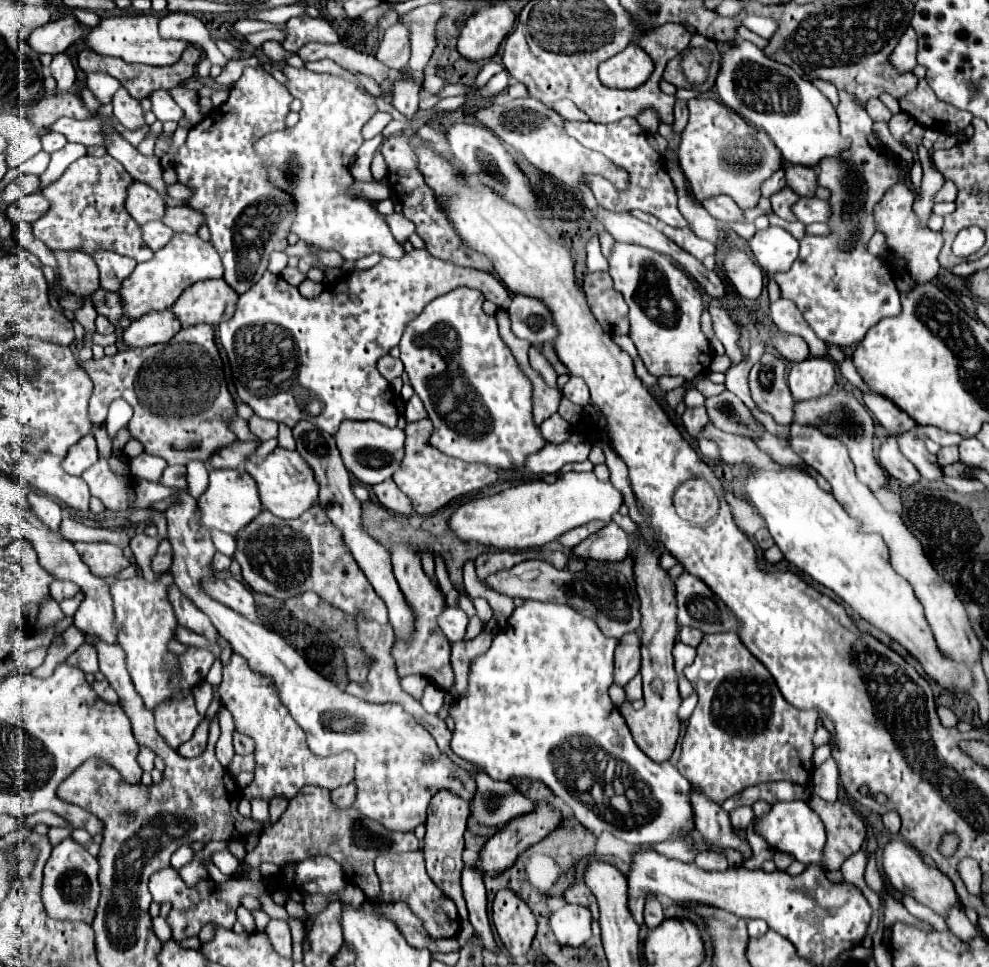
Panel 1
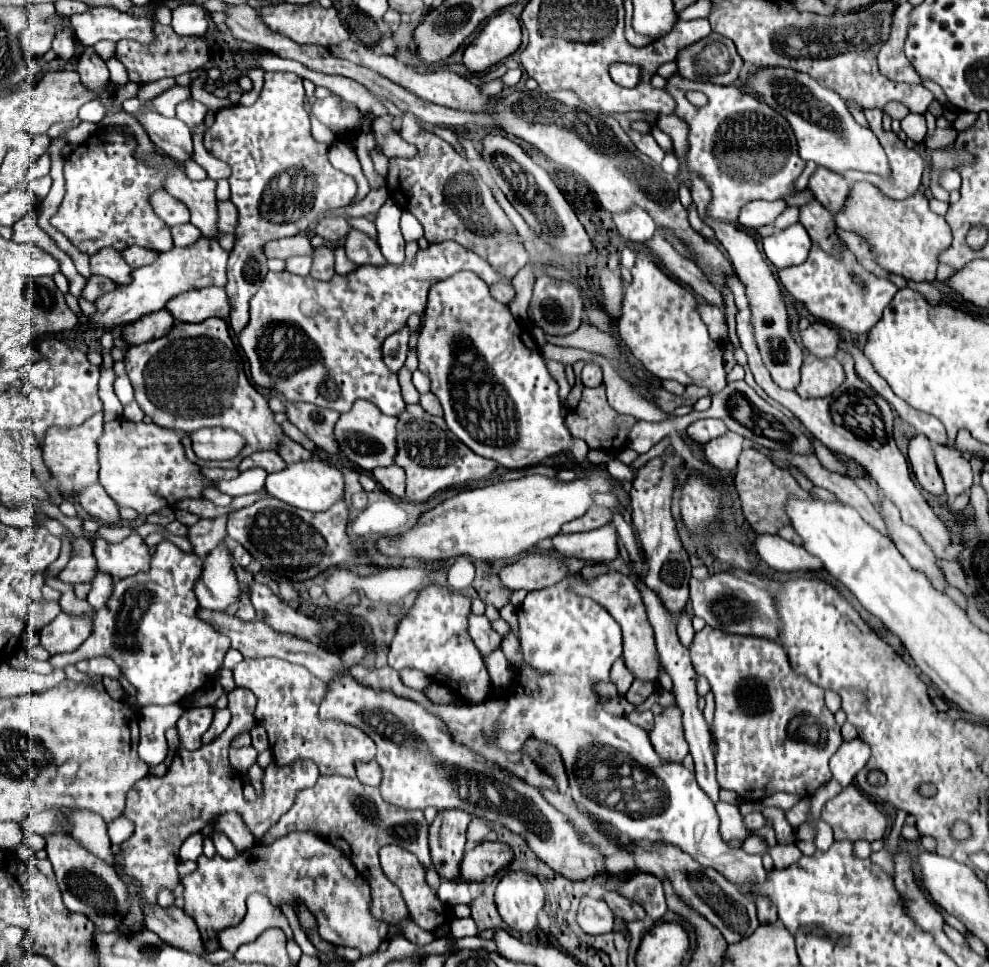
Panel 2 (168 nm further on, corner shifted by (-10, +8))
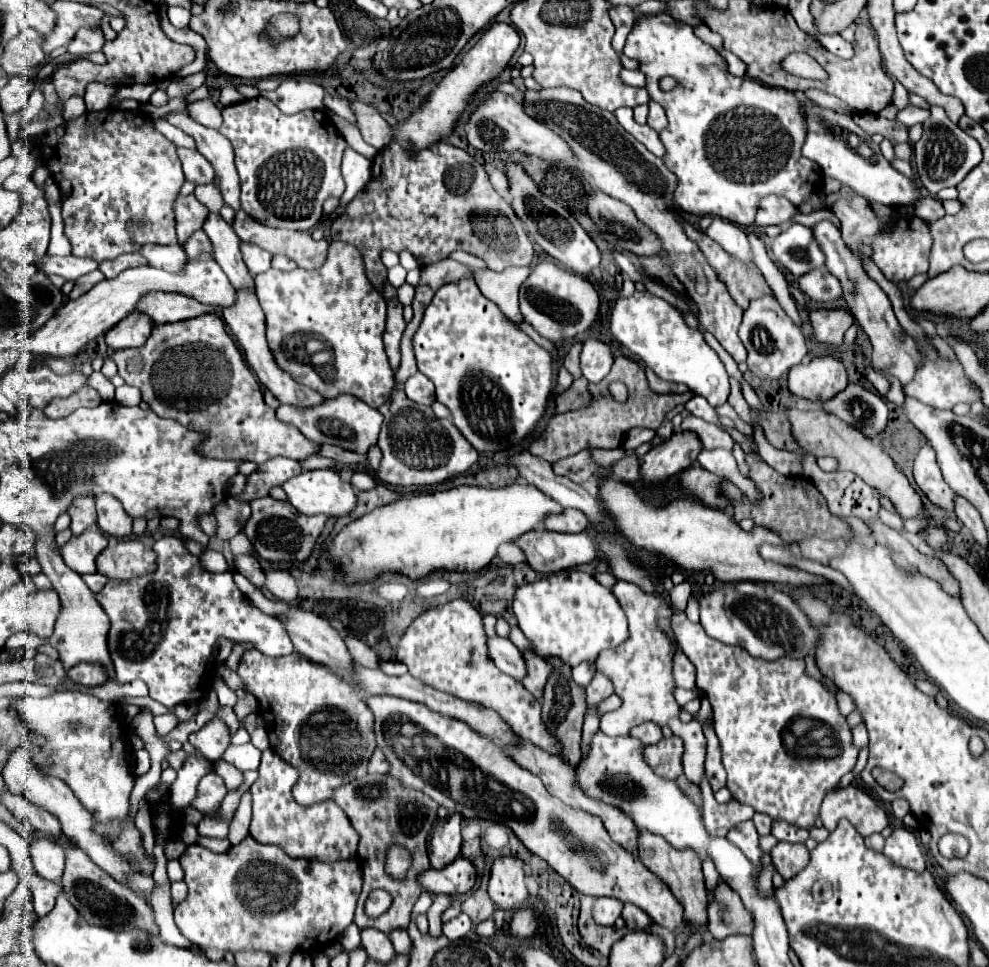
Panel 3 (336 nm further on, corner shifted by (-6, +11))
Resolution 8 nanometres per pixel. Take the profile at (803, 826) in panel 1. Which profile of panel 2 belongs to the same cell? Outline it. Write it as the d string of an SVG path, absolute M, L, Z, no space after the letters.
M819 820L817 824L817 836L815 836L815 844L819 850L827 850L833 844L833 830L831 826L827 826L827 822Z

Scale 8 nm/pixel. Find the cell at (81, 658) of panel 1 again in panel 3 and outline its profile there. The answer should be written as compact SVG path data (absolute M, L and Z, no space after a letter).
M77 663L75 667L69 669L67 673L75 683L81 683L85 687L95 687L103 685L107 677L107 669L101 663Z

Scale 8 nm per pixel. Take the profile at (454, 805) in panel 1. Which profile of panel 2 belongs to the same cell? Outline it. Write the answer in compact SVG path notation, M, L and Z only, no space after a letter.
M463 810L439 812L429 826L429 847L433 866L441 878L455 880L465 848L465 830L471 816Z

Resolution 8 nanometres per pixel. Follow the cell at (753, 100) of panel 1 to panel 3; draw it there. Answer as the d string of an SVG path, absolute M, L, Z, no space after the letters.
M801 97L803 115L807 125L807 137L803 143L803 157L815 161L827 177L833 177L863 195L867 201L879 201L885 205L909 205L921 199L915 183L901 175L893 165L881 155L879 145L873 143L871 135L863 131L849 115L839 115L833 109L819 107L807 97Z

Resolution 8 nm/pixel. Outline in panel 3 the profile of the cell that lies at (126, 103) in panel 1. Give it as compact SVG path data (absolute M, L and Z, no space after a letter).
M177 147L177 155L183 163L183 173L185 179L193 181L195 185L201 183L211 183L215 177L215 171L211 163L197 151L197 149L187 149L187 147Z

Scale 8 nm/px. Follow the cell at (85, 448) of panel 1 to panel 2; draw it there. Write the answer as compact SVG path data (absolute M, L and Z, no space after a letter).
M103 412L93 414L87 422L71 430L49 430L43 440L43 460L51 476L59 482L59 492L63 498L77 498L79 490L97 482L99 462L97 462L97 438L103 434Z

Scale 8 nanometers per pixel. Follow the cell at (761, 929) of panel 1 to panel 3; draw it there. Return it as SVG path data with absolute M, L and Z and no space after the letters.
M765 867L759 875L759 881L757 881L757 889L761 893L771 893L773 891L773 883L771 883L771 875L773 875L773 867Z

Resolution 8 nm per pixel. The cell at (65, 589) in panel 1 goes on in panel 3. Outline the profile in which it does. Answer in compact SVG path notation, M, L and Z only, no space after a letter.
M89 527L81 535L71 537L63 547L61 555L67 567L77 571L79 575L95 573L95 557L99 551L107 547L107 535L99 531L99 527Z

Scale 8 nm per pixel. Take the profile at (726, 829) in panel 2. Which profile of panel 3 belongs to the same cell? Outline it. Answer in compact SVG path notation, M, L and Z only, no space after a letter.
M617 581L611 587L611 591L629 619L629 637L619 647L611 651L603 651L603 655L599 655L599 659L595 661L597 669L609 675L609 679L615 683L615 693L623 699L623 705L617 711L605 713L601 717L599 729L603 729L607 735L627 735L631 727L645 721L667 725L685 743L685 755L683 755L685 777L693 783L701 783L705 775L706 739L703 737L700 722L692 720L684 723L677 719L679 705L671 693L675 687L675 681L671 675L673 647L671 647L671 641L655 627L655 619L663 615L665 603L659 603L655 595L643 595L639 587L627 581Z

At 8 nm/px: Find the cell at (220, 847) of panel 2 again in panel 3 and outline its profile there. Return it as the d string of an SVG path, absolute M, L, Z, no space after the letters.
M203 817L201 823L197 825L197 831L201 837L215 837L215 839L225 839L227 837L227 823Z

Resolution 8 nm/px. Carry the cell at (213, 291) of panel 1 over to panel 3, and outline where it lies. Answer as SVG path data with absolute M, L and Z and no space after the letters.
M151 293L143 297L143 303L139 303L139 311L147 313L155 323L175 323L193 319L205 313L213 313L213 305L203 305L193 297L187 297L183 293Z

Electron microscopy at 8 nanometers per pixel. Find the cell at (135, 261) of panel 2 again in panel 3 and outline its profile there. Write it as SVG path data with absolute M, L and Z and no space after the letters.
M141 245L139 253L149 261L151 267L159 267L165 271L179 271L183 263L187 263L187 255L179 245Z

